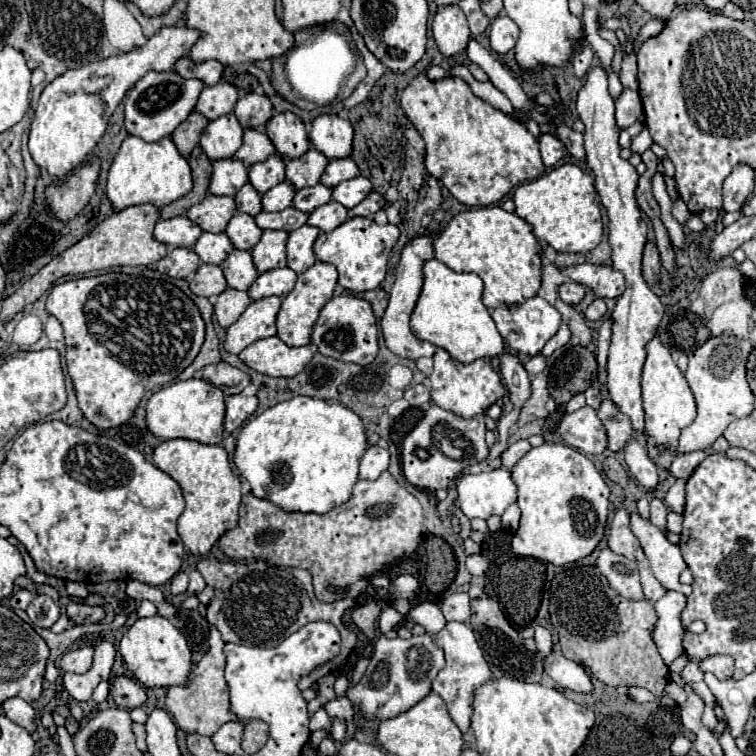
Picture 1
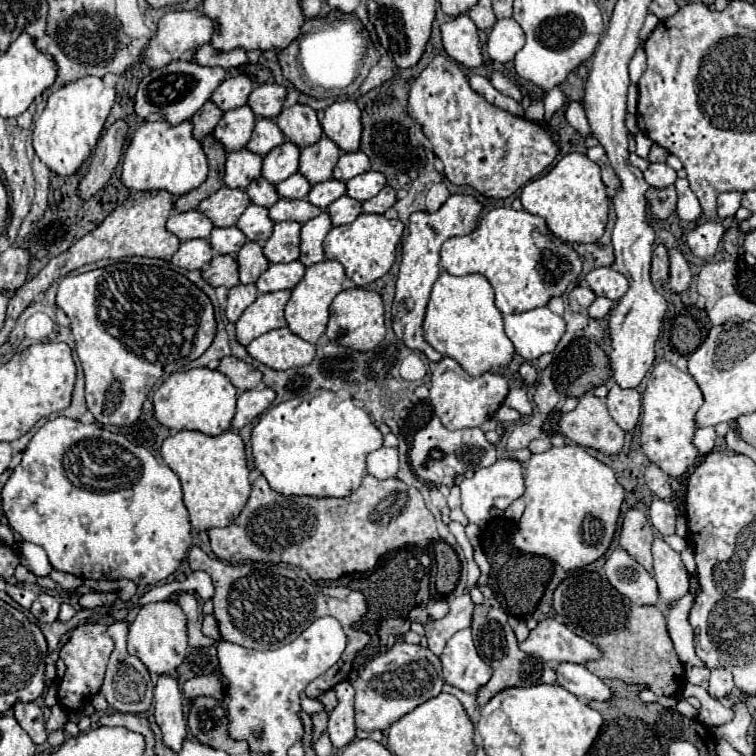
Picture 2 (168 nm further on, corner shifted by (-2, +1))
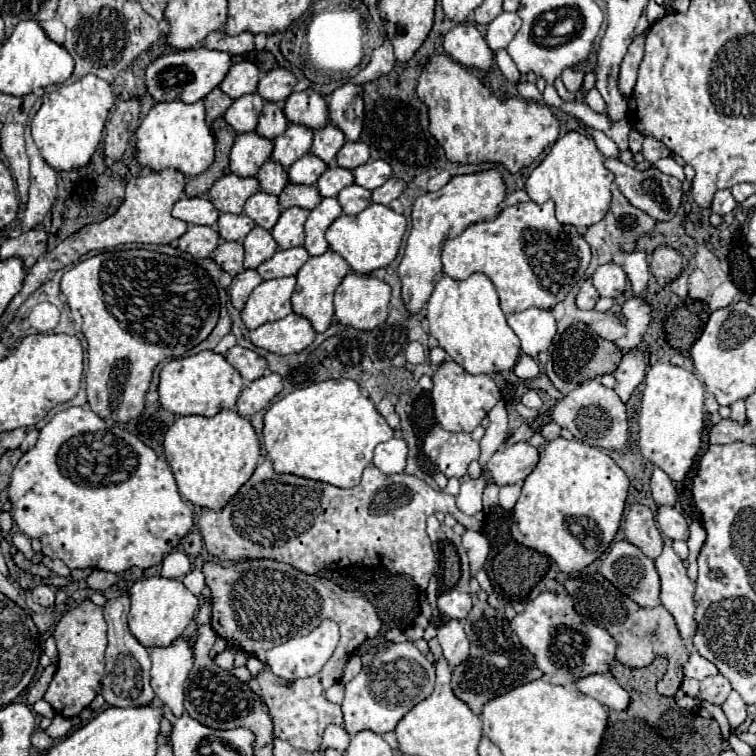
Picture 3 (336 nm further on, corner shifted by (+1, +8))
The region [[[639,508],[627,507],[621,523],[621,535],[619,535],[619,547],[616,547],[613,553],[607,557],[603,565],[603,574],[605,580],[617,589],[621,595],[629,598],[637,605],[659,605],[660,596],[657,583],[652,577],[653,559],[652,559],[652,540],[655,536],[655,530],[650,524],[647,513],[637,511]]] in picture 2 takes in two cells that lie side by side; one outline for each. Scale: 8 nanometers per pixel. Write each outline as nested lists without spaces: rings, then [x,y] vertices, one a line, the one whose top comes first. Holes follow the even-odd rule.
[[[637,507],[625,509],[619,545],[649,574],[652,574],[652,540],[656,533],[650,524],[647,513],[645,511],[641,513],[641,511],[637,511],[638,509]]]
[[[621,546],[616,547],[607,557],[603,574],[610,586],[633,603],[659,605],[660,596],[655,578]]]

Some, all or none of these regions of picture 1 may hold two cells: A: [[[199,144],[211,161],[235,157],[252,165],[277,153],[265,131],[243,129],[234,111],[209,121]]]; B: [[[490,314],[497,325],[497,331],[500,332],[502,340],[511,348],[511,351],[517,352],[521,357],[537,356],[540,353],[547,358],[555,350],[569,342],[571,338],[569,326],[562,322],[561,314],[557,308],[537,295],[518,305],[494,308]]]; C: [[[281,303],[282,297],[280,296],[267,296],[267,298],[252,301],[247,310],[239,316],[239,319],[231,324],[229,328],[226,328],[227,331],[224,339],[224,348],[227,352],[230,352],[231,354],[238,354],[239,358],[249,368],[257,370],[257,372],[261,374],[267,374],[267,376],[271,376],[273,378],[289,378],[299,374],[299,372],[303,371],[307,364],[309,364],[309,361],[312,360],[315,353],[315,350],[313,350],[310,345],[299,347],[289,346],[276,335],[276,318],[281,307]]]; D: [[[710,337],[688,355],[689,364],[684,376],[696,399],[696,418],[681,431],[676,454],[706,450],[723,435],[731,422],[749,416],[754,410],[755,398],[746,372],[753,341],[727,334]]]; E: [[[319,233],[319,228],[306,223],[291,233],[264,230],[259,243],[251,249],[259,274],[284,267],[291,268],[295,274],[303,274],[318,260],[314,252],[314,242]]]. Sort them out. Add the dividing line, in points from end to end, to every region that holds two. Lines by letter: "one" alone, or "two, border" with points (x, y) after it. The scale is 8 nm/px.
A: two, border (244, 129), (242, 144), (236, 150), (234, 156)
B: two, border (562, 322), (558, 326), (557, 331), (542, 346), (540, 352)
C: two, border (275, 335), (256, 339), (239, 354)
D: one
E: two, border (289, 233), (285, 244), (286, 266)

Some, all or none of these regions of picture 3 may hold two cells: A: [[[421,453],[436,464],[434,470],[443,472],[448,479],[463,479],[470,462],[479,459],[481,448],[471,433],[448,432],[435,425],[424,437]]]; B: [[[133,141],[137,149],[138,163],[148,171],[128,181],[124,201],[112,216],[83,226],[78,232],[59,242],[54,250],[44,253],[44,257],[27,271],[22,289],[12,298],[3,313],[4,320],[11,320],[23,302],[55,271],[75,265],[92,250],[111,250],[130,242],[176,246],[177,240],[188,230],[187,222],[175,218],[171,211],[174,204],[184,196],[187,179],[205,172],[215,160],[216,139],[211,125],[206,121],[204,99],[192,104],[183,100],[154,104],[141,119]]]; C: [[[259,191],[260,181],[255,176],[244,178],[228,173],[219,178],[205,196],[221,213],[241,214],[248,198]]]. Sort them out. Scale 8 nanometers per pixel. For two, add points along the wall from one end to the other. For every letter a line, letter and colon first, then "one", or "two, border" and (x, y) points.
A: one
B: two, border (148, 171), (159, 171), (166, 167), (175, 167), (187, 178)
C: one

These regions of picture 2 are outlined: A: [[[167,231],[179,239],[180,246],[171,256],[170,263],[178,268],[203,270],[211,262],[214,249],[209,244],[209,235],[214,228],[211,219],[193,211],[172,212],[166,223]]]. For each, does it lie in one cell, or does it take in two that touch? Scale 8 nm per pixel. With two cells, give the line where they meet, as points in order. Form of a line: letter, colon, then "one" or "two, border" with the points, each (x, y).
A: two, border (207, 240), (204, 238), (188, 238), (180, 242)

